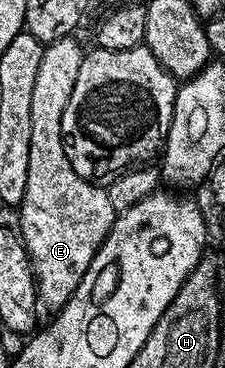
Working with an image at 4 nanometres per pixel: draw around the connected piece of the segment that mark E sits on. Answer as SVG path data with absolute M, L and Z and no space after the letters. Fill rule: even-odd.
M72 36L46 43L41 64L37 64L37 81L33 83L33 101L29 108L29 180L25 180L25 196L17 207L19 213L17 230L23 239L27 254L31 257L37 298L42 305L44 302L51 312L59 311L71 299L77 284L81 284L81 276L85 276L93 256L97 256L105 236L111 231L111 226L117 217L113 204L109 204L106 189L102 185L77 176L77 172L73 172L73 164L69 164L69 156L65 156L61 116L65 112L65 104L69 104L73 84L77 84L77 72L81 72L85 53L84 47L79 47L77 39L78 37Z

